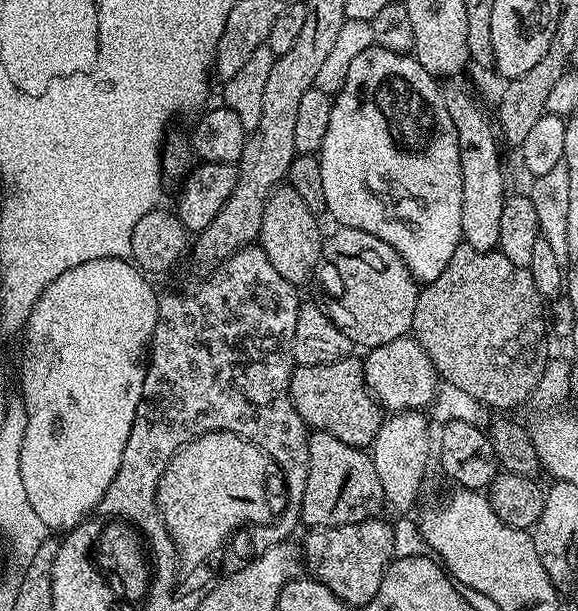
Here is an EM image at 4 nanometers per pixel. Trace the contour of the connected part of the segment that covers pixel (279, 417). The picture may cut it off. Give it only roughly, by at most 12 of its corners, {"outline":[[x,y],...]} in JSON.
{"outline":[[258,245],[159,300],[99,514],[164,579],[156,504],[187,443],[256,444],[296,497],[310,428],[288,392],[302,296]]}

